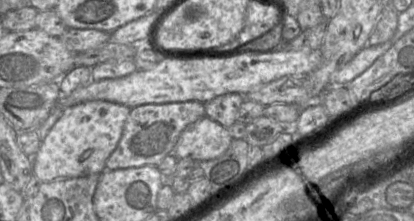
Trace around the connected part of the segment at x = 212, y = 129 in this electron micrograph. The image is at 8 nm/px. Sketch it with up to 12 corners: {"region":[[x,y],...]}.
{"region":[[204,116],[183,130],[173,154],[212,160],[227,151],[228,128]]}

